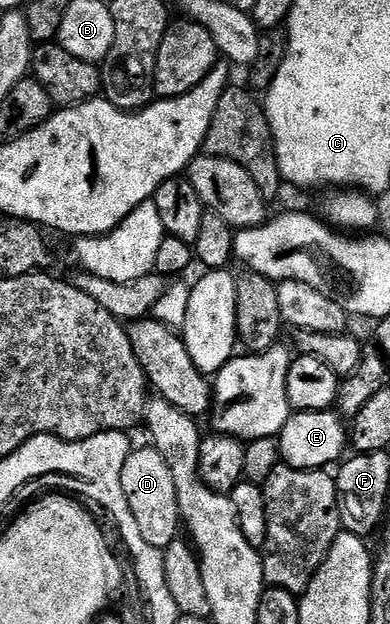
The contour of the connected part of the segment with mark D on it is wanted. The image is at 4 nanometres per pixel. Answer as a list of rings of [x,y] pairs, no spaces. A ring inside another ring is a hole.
[[[135,448],[124,463],[120,483],[124,487],[124,499],[128,499],[128,507],[132,507],[132,516],[140,526],[142,538],[146,542],[164,551],[172,542],[179,540],[180,514],[176,499],[176,483],[172,483],[172,471],[168,471],[168,463],[164,463],[157,449]]]

